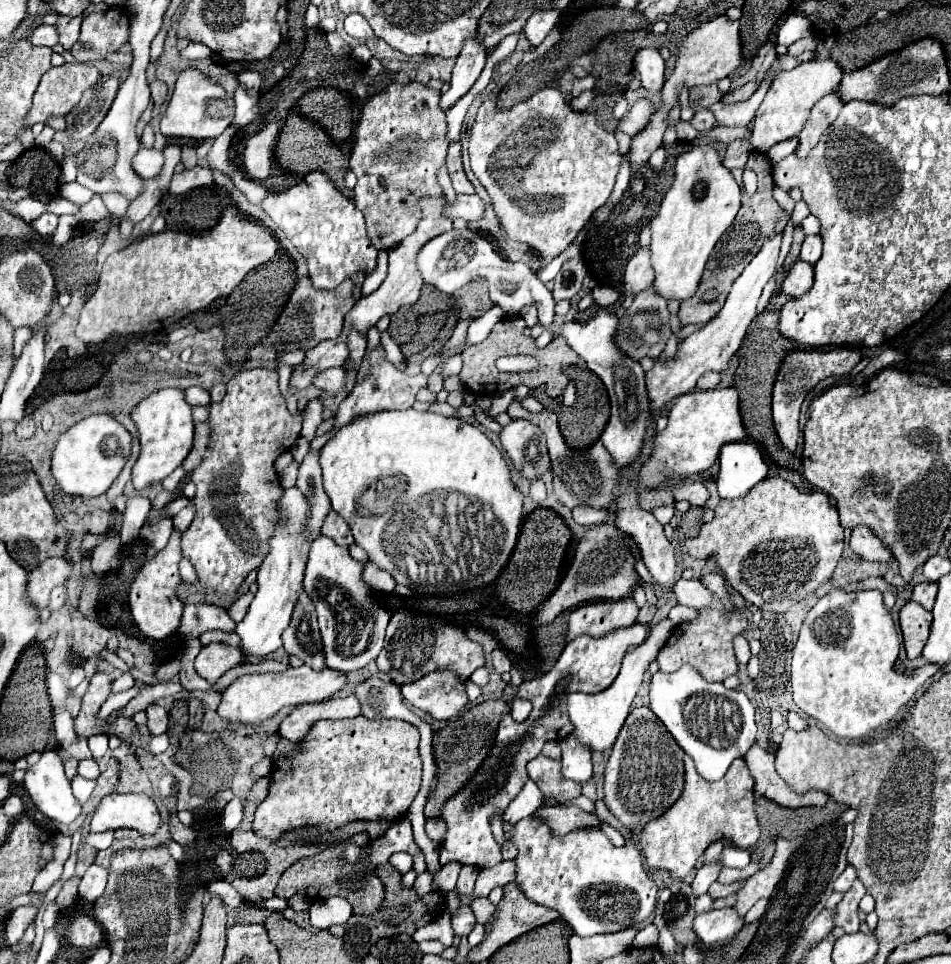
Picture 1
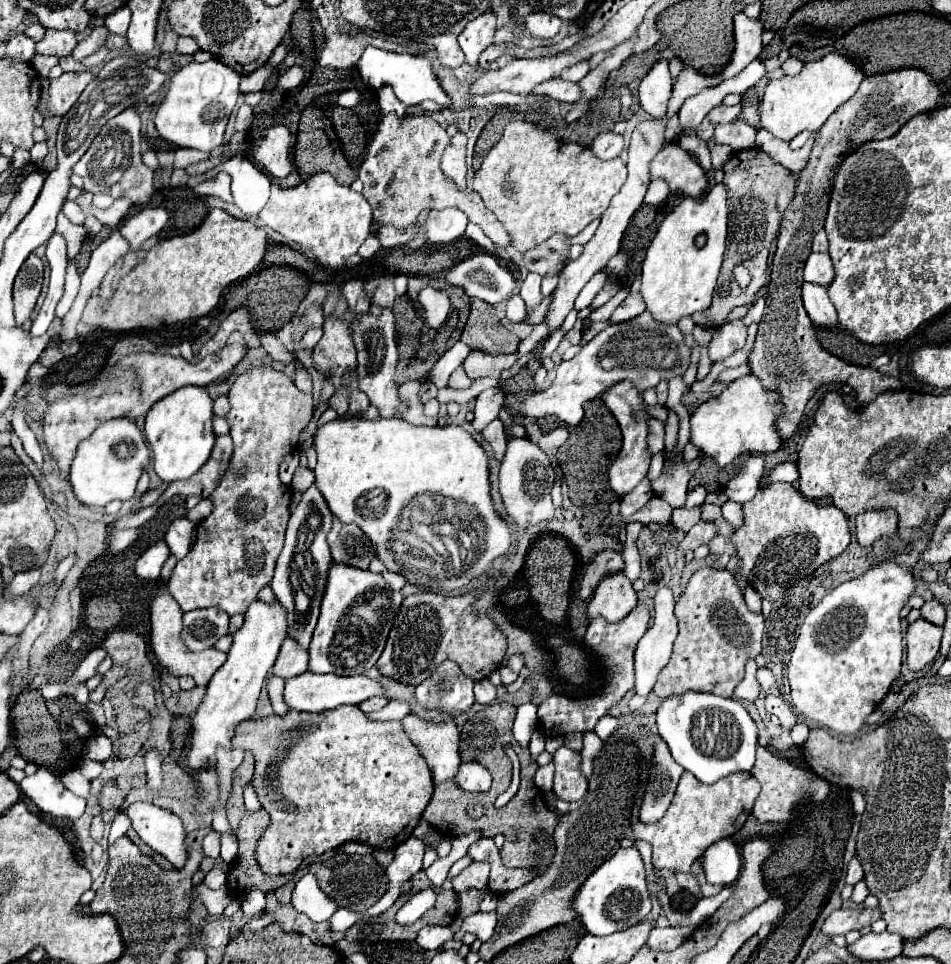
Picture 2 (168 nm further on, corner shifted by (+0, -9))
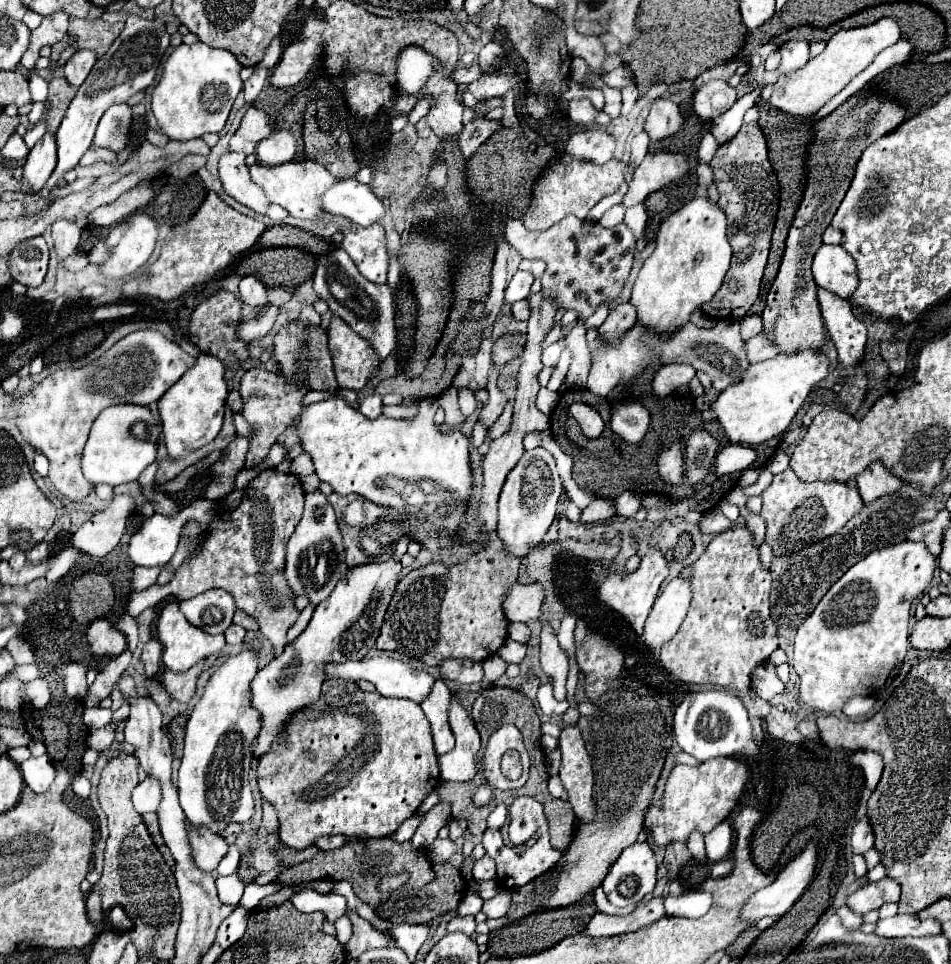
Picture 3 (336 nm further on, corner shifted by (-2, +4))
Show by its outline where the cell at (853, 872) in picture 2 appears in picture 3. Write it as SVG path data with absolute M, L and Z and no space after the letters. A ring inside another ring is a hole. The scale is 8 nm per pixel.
M862 818L852 830L852 852L866 854L874 846L874 834L866 818Z

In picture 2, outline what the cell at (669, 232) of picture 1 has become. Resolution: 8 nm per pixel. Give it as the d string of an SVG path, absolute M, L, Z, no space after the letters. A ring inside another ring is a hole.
M714 185L702 199L686 197L662 221L642 263L640 295L658 323L676 325L682 317L704 311L712 303L728 235L724 185Z

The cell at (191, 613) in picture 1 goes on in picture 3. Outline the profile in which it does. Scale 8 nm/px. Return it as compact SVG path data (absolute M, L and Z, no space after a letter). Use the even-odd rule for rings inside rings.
M208 590L196 598L180 602L186 620L208 634L220 634L232 624L236 604L224 590Z

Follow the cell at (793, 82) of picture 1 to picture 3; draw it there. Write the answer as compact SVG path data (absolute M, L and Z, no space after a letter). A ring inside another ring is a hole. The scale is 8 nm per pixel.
M882 18L862 28L840 30L828 40L822 54L810 58L806 66L802 66L800 70L782 74L778 78L778 82L774 84L774 92L770 96L770 104L790 116L812 116L826 102L830 102L840 90L844 90L854 76L864 72L884 48L896 44L898 40L900 40L900 28L892 18Z

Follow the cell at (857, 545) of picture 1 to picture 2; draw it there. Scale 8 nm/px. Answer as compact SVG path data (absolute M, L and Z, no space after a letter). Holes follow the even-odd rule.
M872 509L856 517L856 537L860 545L872 545L882 537L896 533L898 515L894 509Z

